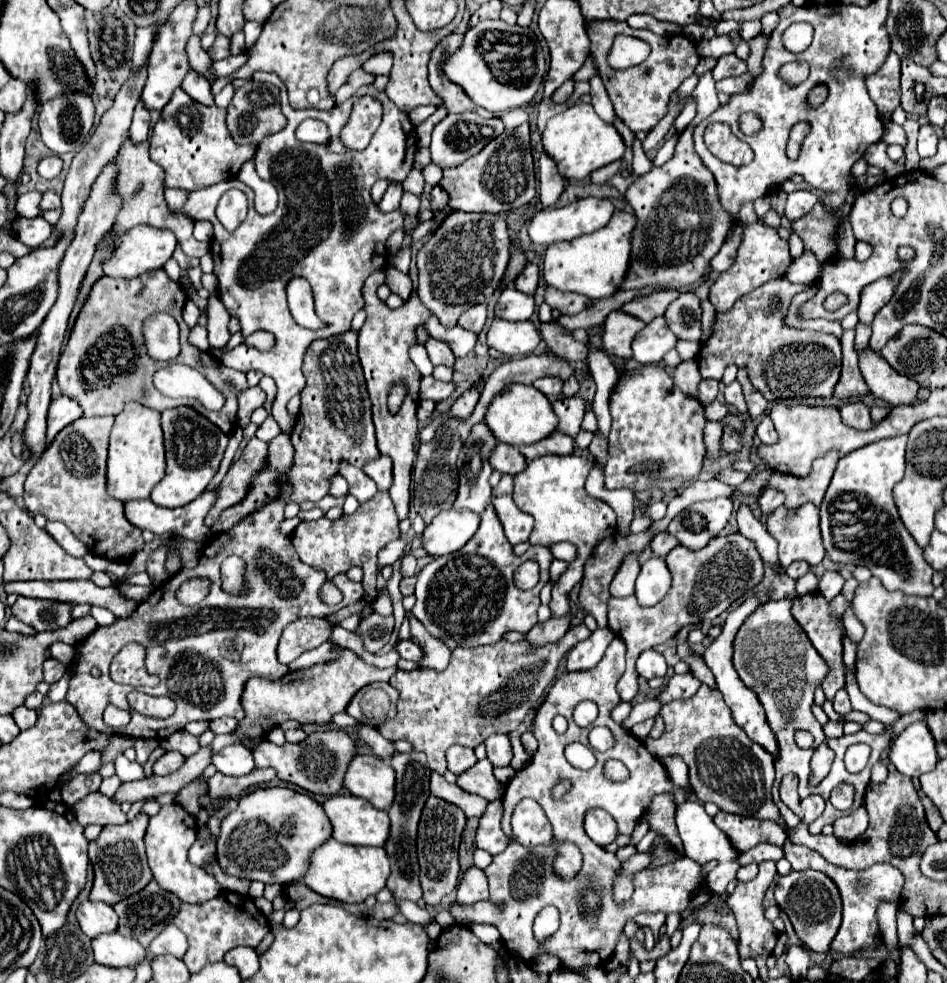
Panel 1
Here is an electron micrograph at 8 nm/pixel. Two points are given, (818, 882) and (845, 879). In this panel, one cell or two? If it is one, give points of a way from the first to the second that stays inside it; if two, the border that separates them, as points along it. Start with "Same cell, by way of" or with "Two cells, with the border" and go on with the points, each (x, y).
Two cells, with the border (792, 871), (808, 869), (821, 871), (831, 878), (839, 889), (842, 900), (842, 924), (835, 939), (831, 942), (830, 949)

